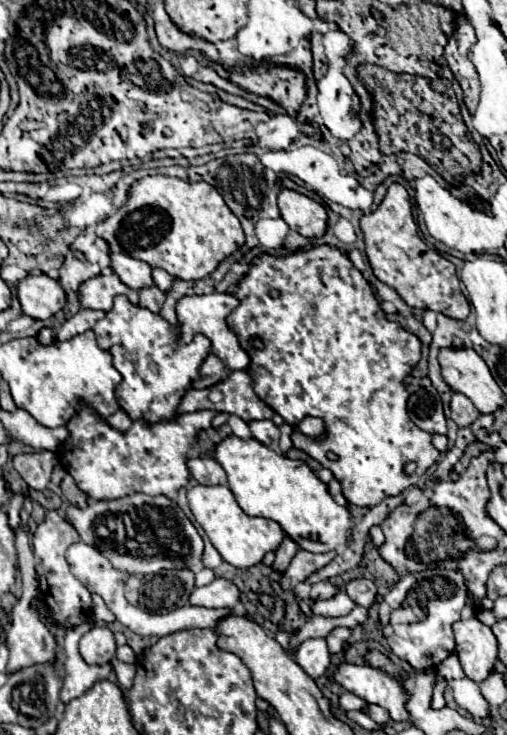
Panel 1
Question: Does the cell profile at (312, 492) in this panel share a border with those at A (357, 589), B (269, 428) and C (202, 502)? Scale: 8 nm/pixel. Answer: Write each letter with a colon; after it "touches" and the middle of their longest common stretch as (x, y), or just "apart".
A: apart
B: touches (259, 441)
C: touches (253, 515)

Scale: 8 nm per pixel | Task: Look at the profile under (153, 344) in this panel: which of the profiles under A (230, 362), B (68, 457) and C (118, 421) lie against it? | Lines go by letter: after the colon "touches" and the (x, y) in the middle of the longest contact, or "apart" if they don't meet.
A: touches (206, 337)
B: touches (154, 422)
C: touches (127, 413)

